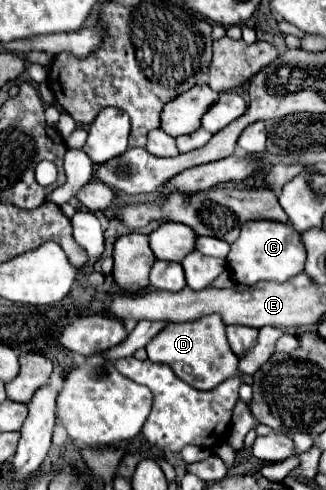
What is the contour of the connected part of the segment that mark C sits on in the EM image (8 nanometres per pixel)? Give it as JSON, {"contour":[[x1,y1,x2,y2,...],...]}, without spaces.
{"contour":[[259,220,259,222,245,222,243,224,239,238,231,244,227,264,239,284,251,286,261,280,285,282,289,278,301,274,303,266,305,266,305,258,307,258,305,246,301,242,299,232,295,232,293,226,281,224,281,222]]}

